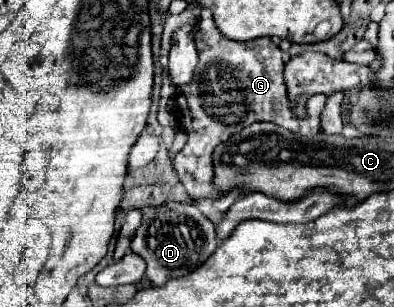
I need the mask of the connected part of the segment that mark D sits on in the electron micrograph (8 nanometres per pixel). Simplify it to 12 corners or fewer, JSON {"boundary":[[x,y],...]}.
{"boundary":[[197,206],[143,212],[131,250],[159,286],[215,252]]}

